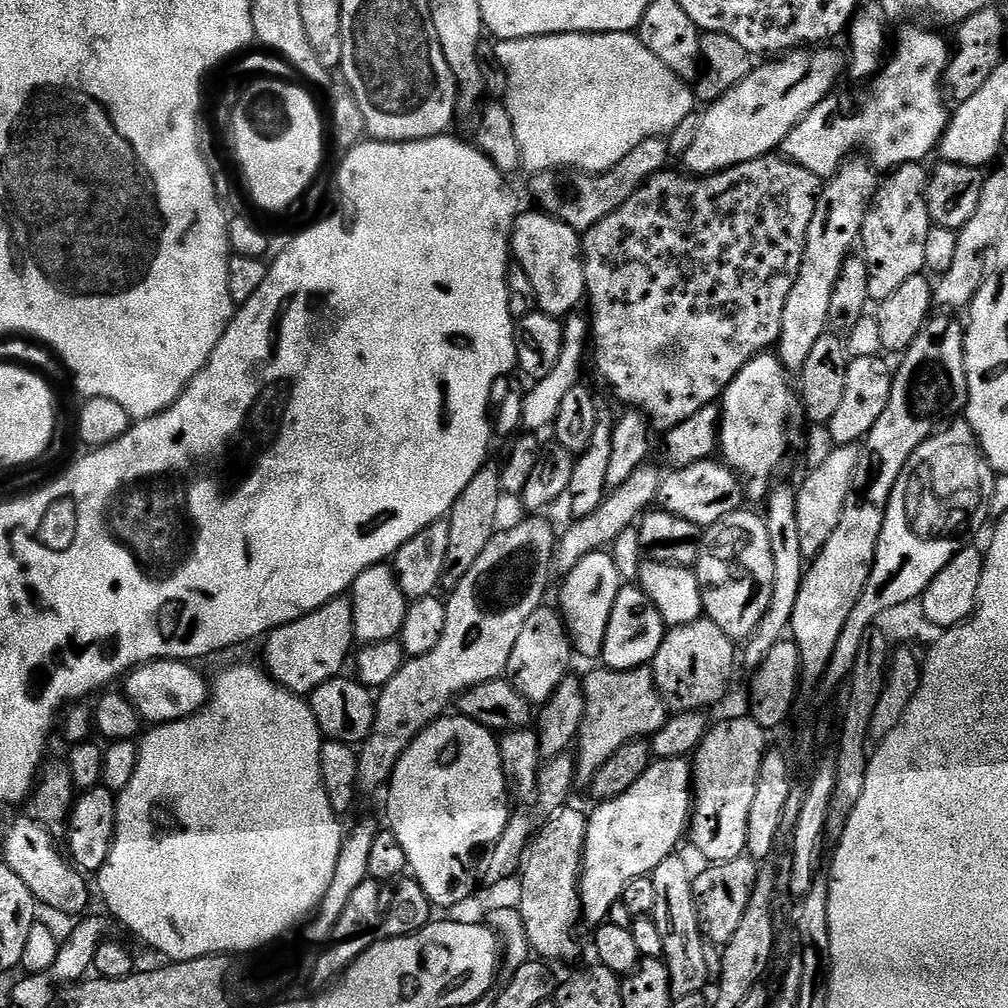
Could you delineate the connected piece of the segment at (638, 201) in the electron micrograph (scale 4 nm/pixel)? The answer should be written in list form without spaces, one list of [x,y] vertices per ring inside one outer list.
[[[780,154],[754,158],[750,162],[742,162],[733,168],[716,172],[713,176],[694,176],[685,174],[683,171],[680,171],[681,173],[672,171],[673,170],[665,170],[651,176],[640,189],[634,194],[630,194],[630,198],[626,198],[626,202],[622,202],[622,206],[618,206],[618,210],[614,210],[614,214],[602,218],[602,222],[595,224],[593,228],[588,229],[582,236],[584,273],[586,274],[586,304],[592,307],[592,316],[590,315],[590,342],[594,347],[594,356],[596,352],[596,368],[604,375],[605,382],[616,391],[617,398],[624,403],[624,406],[638,412],[643,412],[644,415],[648,417],[649,421],[654,422],[655,427],[657,429],[660,427],[661,430],[677,428],[679,424],[686,422],[686,418],[698,414],[698,410],[702,410],[707,404],[716,404],[717,401],[723,397],[724,391],[728,389],[732,379],[736,377],[755,356],[767,353],[769,349],[771,349],[768,347],[770,347],[771,344],[773,347],[773,345],[779,341],[780,331],[782,330],[782,310],[786,310],[786,298],[790,298],[790,290],[794,290],[794,282],[800,273],[802,258],[806,250],[806,234],[810,230],[810,218],[814,218],[816,199],[820,197],[822,187],[821,177],[816,176],[810,170],[806,170],[802,166],[793,164],[791,160]]]

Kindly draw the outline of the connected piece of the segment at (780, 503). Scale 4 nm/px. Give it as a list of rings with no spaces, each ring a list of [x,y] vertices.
[[[773,487],[766,498],[768,516],[763,517],[766,534],[770,534],[770,554],[774,554],[774,594],[771,595],[770,606],[762,616],[762,622],[748,637],[742,648],[742,664],[748,670],[755,670],[770,654],[780,640],[785,639],[786,633],[792,627],[794,602],[798,602],[798,590],[802,586],[802,578],[806,571],[806,561],[802,554],[802,545],[798,534],[798,510],[796,509],[796,493],[790,487]]]

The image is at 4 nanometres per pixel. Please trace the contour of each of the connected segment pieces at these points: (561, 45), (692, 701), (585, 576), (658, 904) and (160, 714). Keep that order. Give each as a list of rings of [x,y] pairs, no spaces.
[[[557,32],[554,36],[527,36],[521,40],[500,40],[497,43],[496,56],[500,59],[500,64],[504,67],[504,72],[508,75],[508,100],[506,107],[510,114],[510,122],[514,122],[514,134],[518,137],[518,146],[522,150],[522,165],[525,169],[529,168],[529,173],[550,172],[553,170],[575,170],[578,172],[591,172],[599,174],[608,172],[634,146],[646,142],[646,138],[655,136],[664,138],[668,133],[686,118],[698,104],[693,89],[679,76],[675,76],[663,62],[654,58],[650,50],[640,41],[639,35],[632,32]]]
[[[701,618],[686,626],[668,628],[664,633],[662,646],[658,646],[658,654],[651,662],[652,676],[656,679],[656,689],[660,698],[673,713],[698,712],[708,710],[711,704],[716,704],[728,692],[732,684],[732,675],[738,668],[738,648],[731,636],[727,636],[714,621]]]
[[[609,551],[595,552],[578,562],[578,566],[567,573],[563,580],[558,608],[568,628],[573,651],[577,657],[597,661],[603,655],[610,611],[622,587],[617,564]]]
[[[680,854],[667,856],[652,872],[655,901],[651,919],[656,921],[658,935],[662,938],[664,965],[670,970],[672,999],[687,998],[707,989],[708,956],[704,953],[706,941],[700,932],[698,914],[694,906],[693,873],[688,873],[688,864]]]
[[[151,660],[132,669],[123,677],[122,692],[129,703],[136,708],[145,725],[169,724],[175,720],[185,720],[200,711],[208,703],[210,684],[199,672],[199,667],[183,660]]]

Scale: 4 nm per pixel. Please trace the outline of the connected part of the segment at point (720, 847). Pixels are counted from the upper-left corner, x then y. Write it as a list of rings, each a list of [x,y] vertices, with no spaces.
[[[744,715],[737,720],[713,723],[694,753],[694,811],[690,816],[690,840],[692,836],[693,846],[705,856],[705,861],[721,864],[745,855],[750,805],[754,803],[758,766],[762,766],[766,751],[764,736],[765,729]]]

